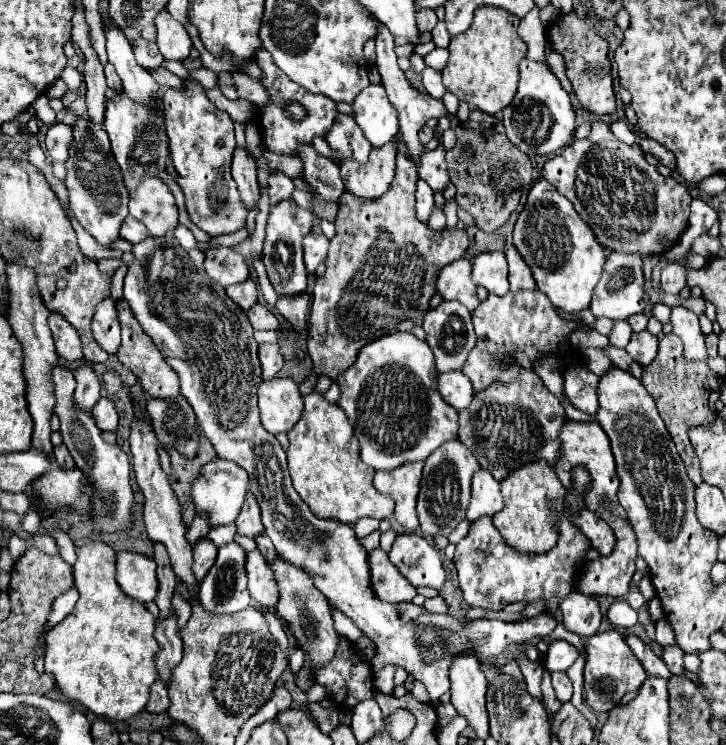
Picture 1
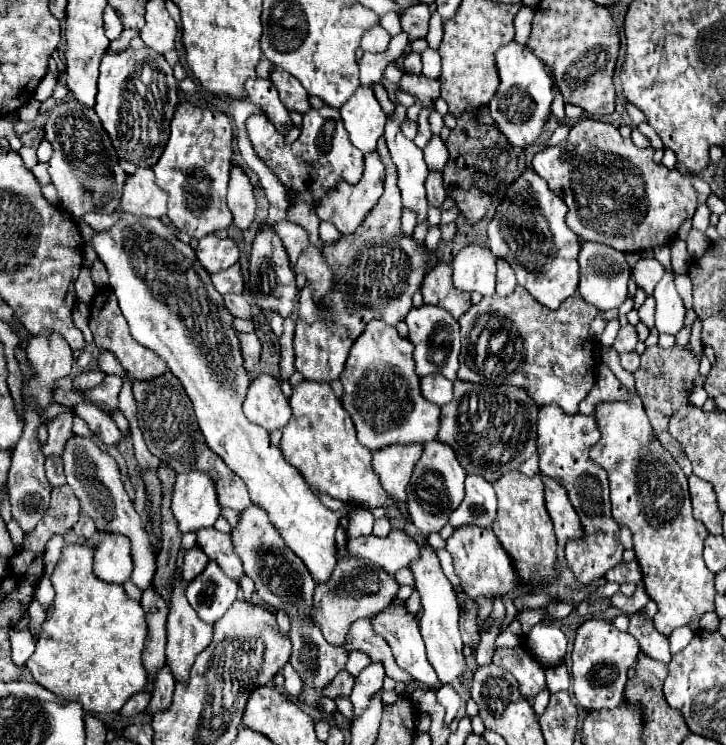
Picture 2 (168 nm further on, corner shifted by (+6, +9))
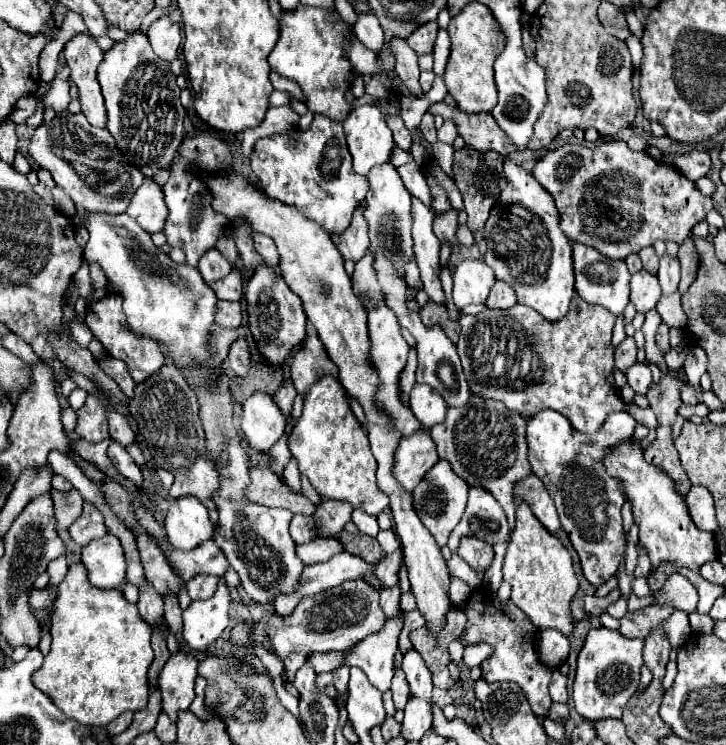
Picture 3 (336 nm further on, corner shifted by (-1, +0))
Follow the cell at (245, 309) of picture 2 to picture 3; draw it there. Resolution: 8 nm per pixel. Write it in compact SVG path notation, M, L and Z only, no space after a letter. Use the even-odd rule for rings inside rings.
M218 301L216 325L236 329L242 325L242 305L236 301Z

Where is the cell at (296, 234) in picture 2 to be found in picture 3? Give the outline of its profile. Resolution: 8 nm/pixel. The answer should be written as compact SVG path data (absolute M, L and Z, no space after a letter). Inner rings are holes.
M254 233L254 247L262 255L264 263L268 263L274 269L280 267L280 255L278 255L278 249L276 249L276 243L272 241L272 237L262 235L262 233Z

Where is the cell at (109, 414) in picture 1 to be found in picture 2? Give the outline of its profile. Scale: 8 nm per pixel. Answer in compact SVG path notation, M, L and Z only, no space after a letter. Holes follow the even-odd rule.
M87 402L75 404L73 410L77 412L79 418L83 418L87 422L87 426L91 428L91 432L95 436L99 436L103 444L107 444L107 446L117 446L119 444L121 432L117 430L117 426L115 426L115 422L111 420L109 414L101 412L99 408L95 408L93 404L87 404Z

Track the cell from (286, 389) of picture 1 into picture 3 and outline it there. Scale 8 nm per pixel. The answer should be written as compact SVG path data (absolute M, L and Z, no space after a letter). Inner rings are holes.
M256 391L244 403L242 417L242 433L248 445L256 445L258 449L270 449L284 433L286 433L286 415L280 411L272 395Z

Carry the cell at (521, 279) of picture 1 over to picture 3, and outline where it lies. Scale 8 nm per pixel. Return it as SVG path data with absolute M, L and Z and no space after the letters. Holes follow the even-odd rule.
M496 281L496 285L492 287L492 293L488 295L486 305L492 309L508 309L516 305L516 293L506 281Z

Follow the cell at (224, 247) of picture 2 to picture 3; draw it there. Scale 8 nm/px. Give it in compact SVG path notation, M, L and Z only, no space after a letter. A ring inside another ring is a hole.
M214 247L202 255L198 269L200 269L200 275L204 277L204 281L214 283L214 281L226 277L234 269L234 265Z

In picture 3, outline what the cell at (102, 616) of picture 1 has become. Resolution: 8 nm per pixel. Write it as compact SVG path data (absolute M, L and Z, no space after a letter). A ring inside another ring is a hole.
M82 563L70 565L66 579L58 587L50 633L52 633L52 649L44 657L42 667L32 675L32 681L58 705L58 709L66 717L82 725L106 727L120 713L142 709L148 703L146 673L154 659L154 651L150 647L152 627L140 617L138 607L126 601L122 591L118 589L106 591L106 589L94 587L88 581L88 571Z

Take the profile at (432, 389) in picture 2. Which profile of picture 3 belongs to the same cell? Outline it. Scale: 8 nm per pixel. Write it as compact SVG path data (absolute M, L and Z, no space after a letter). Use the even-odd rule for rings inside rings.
M418 383L410 391L410 407L416 419L420 419L420 423L424 425L424 429L442 423L448 411L448 403L440 393L436 393L430 385L418 385Z

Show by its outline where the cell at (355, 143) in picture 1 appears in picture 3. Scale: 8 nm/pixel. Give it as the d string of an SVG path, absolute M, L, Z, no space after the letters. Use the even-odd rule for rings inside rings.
M314 115L314 121L308 131L290 131L286 135L270 135L264 139L258 139L254 145L254 151L250 155L252 171L260 179L262 191L276 201L282 201L286 205L296 207L306 219L316 221L322 225L328 233L342 233L352 219L354 209L364 203L364 197L368 193L368 179L358 175L352 169L352 157L346 145L344 129L340 123L324 117L324 115Z

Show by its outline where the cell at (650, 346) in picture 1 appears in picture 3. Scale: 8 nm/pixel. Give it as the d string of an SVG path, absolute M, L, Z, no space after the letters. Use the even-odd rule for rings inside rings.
M626 337L626 339L616 347L616 351L614 351L616 367L618 367L622 373L626 373L626 369L636 363L636 351L638 351L638 349L636 349L636 343L634 343L632 337Z

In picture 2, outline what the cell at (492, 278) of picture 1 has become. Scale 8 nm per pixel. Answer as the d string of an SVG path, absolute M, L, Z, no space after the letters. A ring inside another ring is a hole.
M471 244L461 248L453 262L453 286L461 292L479 292L481 296L495 294L495 260L489 248Z

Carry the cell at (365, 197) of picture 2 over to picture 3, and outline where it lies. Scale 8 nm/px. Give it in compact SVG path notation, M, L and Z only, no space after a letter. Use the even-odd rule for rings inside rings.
M358 205L358 209L354 211L350 227L340 235L332 235L332 241L336 243L336 247L338 247L338 251L342 253L344 259L358 261L360 257L364 257L364 253L370 245L368 221L364 217L364 209L366 209L364 205Z

